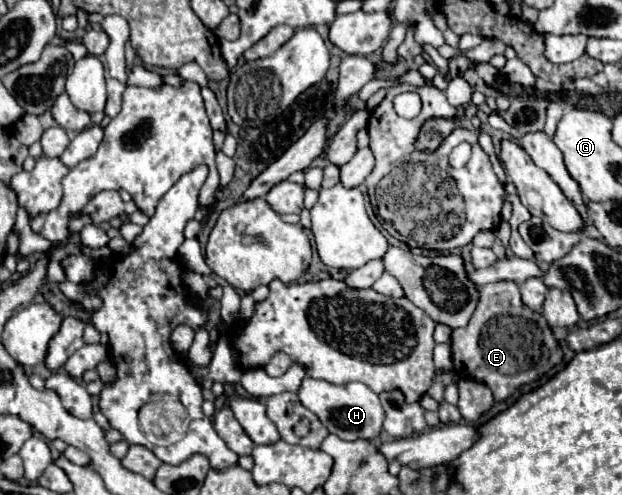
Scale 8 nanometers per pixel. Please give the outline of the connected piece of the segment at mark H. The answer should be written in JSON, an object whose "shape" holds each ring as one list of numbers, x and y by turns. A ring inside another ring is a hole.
{"shape":[[305,378,299,388,299,400,305,408,315,412,319,420,327,426,327,430,343,440,357,440,357,438,377,438,383,430,385,412,379,402,379,396,361,382,347,382,347,384,331,384,327,380]]}

